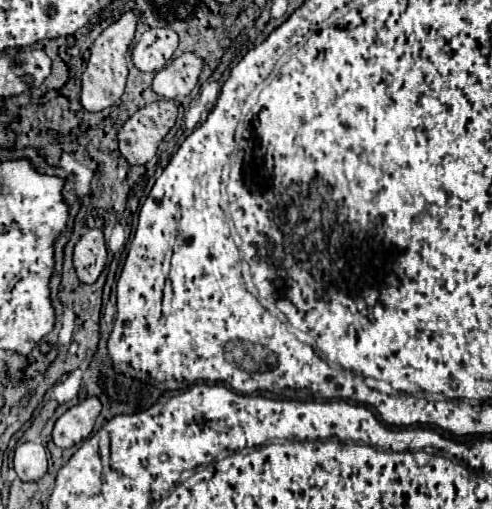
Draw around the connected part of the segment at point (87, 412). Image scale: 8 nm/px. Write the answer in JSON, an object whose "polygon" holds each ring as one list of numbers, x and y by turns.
{"polygon":[[87,396,77,406,69,408,53,428,53,442,59,448,71,448,81,444,93,430,93,424,101,412,101,402,93,396]]}

